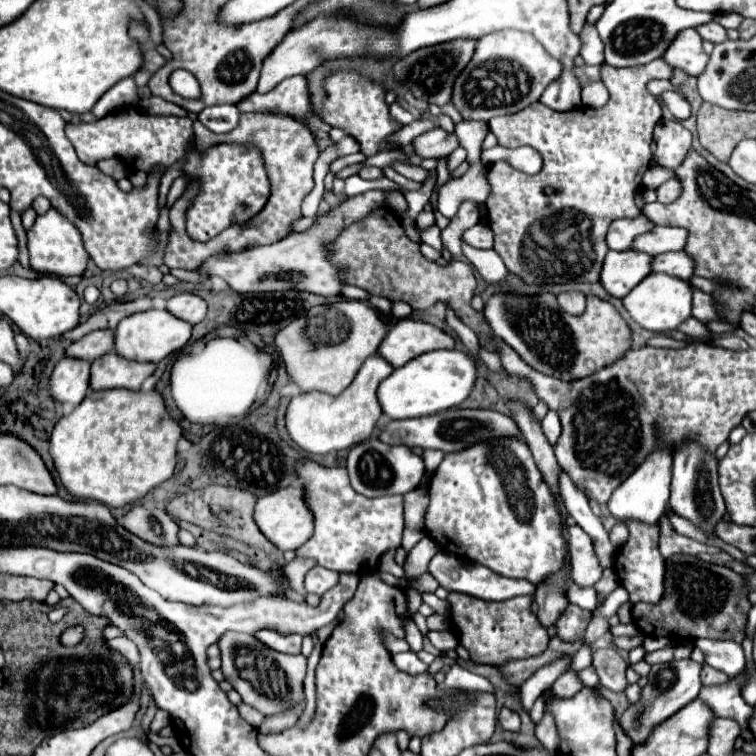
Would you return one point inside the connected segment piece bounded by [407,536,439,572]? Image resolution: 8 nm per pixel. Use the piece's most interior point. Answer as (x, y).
(425, 550)

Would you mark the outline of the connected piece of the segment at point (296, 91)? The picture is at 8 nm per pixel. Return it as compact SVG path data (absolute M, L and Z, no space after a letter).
M293 76L279 82L269 94L251 94L237 104L241 112L257 114L281 114L299 122L309 122L311 112L311 94L305 76Z

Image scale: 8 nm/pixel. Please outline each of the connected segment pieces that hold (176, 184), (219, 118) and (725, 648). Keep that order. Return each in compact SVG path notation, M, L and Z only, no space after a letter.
M181 176L173 182L167 195L166 205L168 208L171 208L174 202L183 194L187 184L187 179L184 177L186 176Z
M207 106L199 112L199 122L211 132L231 132L239 124L241 112L235 106Z
M699 638L699 640L695 640L695 646L699 646L703 650L705 664L713 666L715 670L725 672L729 678L735 678L745 670L743 646L733 640Z

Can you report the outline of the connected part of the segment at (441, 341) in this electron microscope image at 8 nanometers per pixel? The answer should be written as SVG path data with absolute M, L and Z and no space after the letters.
M403 318L387 332L377 348L377 354L385 358L393 368L401 368L405 362L417 358L419 354L453 348L453 344L453 336L447 332L421 320Z

